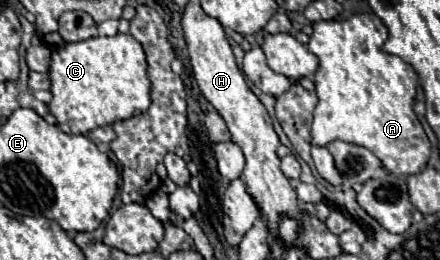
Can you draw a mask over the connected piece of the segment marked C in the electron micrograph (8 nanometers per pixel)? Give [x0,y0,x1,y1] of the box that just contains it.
[47,33,151,135]

